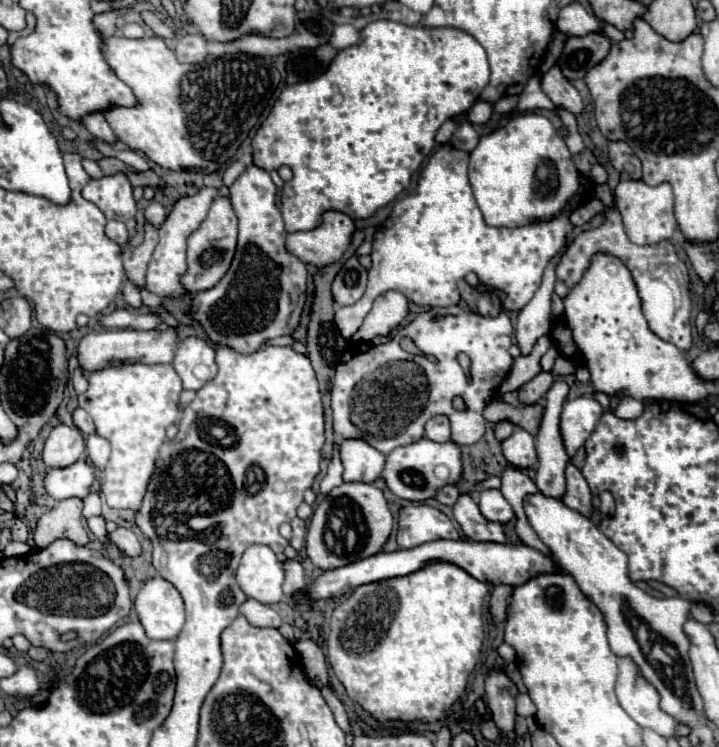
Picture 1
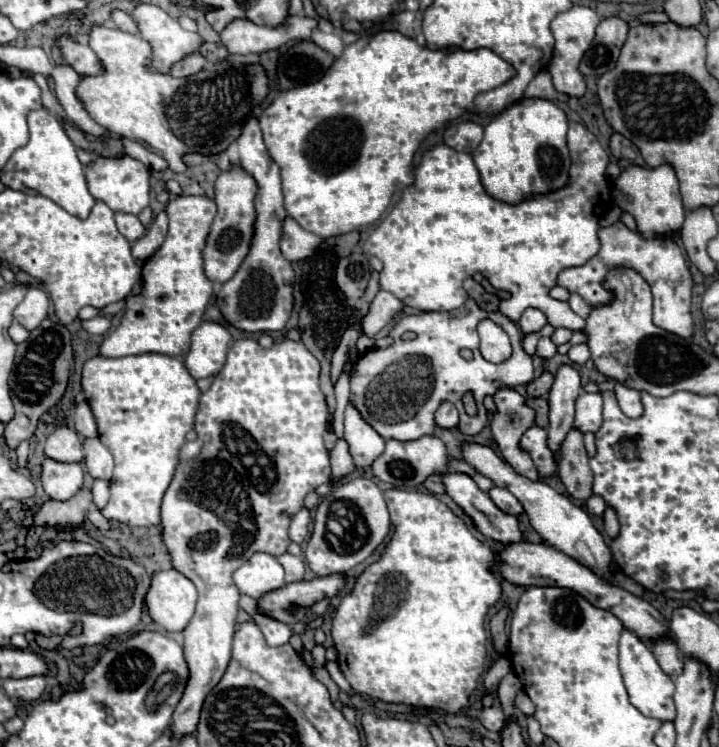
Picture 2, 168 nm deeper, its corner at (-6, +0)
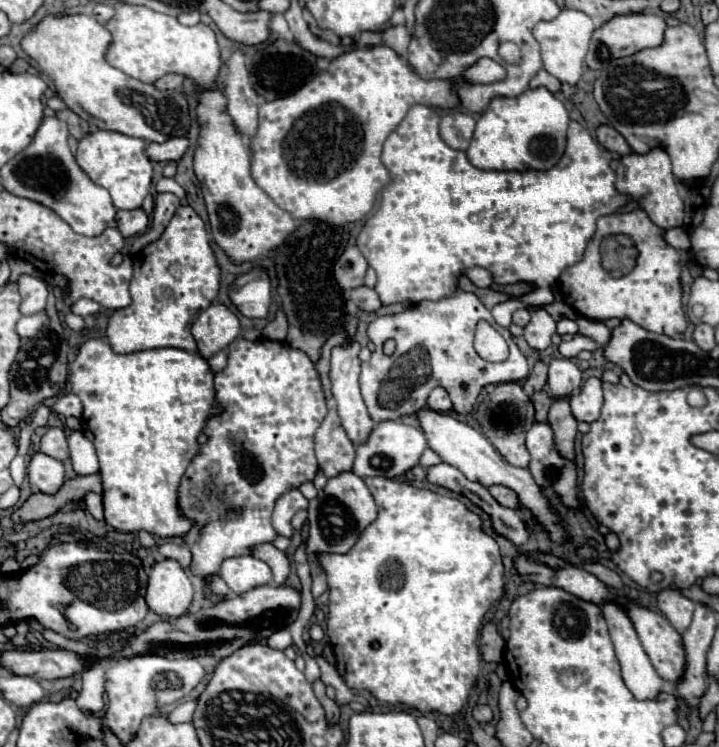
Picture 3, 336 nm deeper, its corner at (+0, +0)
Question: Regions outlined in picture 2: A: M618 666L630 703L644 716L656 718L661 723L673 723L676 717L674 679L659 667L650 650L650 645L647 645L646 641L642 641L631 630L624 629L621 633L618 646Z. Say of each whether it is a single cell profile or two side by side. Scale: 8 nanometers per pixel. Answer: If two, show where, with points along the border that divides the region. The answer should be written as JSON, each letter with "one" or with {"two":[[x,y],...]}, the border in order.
{"A":"one"}

